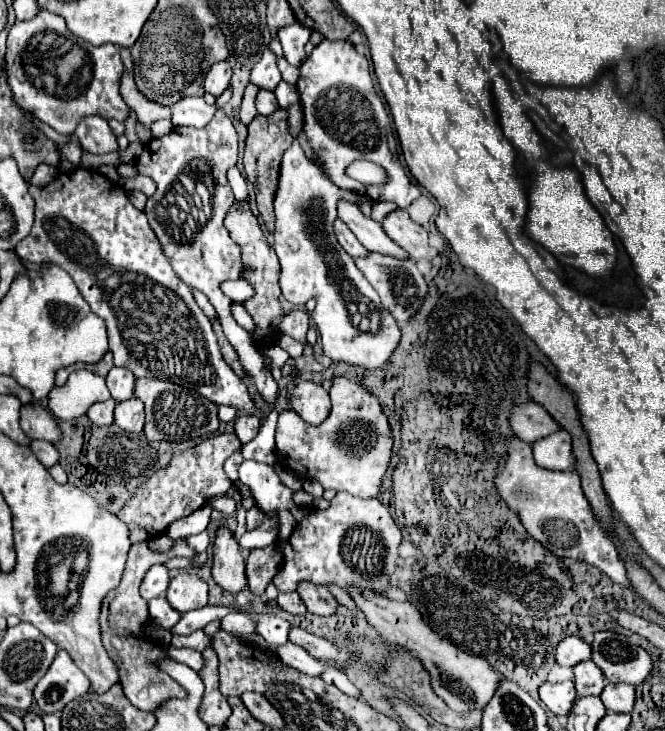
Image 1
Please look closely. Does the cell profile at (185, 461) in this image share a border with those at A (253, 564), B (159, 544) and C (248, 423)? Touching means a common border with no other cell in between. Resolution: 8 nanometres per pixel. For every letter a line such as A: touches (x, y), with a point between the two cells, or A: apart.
A: apart
B: touches (155, 536)
C: touches (238, 438)

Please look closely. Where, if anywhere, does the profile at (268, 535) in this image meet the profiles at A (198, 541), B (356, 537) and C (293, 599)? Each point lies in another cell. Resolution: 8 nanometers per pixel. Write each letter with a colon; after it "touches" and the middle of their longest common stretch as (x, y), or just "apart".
A: apart
B: touches (278, 524)
C: apart

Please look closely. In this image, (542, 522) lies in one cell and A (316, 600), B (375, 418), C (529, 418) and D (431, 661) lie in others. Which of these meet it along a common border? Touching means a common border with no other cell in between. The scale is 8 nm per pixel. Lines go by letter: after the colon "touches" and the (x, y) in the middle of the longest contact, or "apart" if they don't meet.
A: apart
B: apart
C: touches (523, 440)
D: apart

